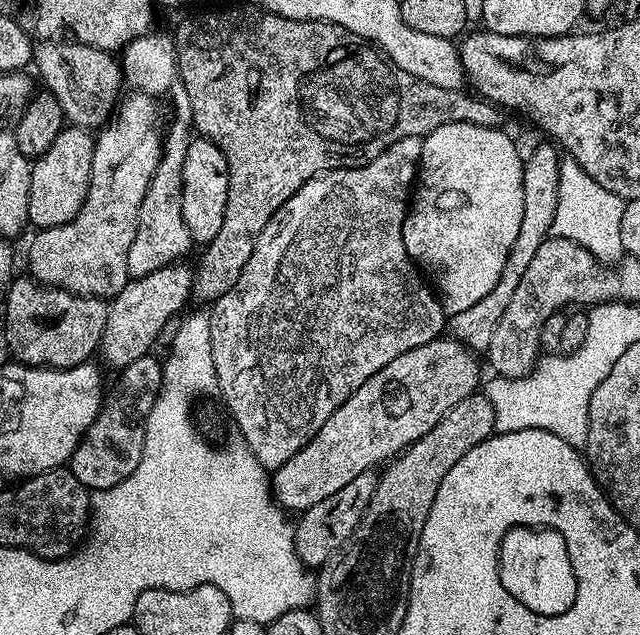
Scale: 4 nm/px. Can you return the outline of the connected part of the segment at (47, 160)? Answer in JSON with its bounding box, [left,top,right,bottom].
[27,126,94,229]

